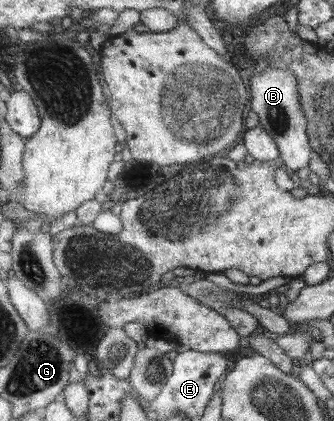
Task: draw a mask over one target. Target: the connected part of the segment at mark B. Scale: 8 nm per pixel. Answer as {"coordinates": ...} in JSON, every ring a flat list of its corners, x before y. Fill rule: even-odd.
{"coordinates":[[268,67,253,74,251,81,251,109,257,113,259,124,265,128,278,143,282,163,288,172,301,171,310,167,315,153,308,136,307,113,303,109,303,99,299,79,293,71]]}

